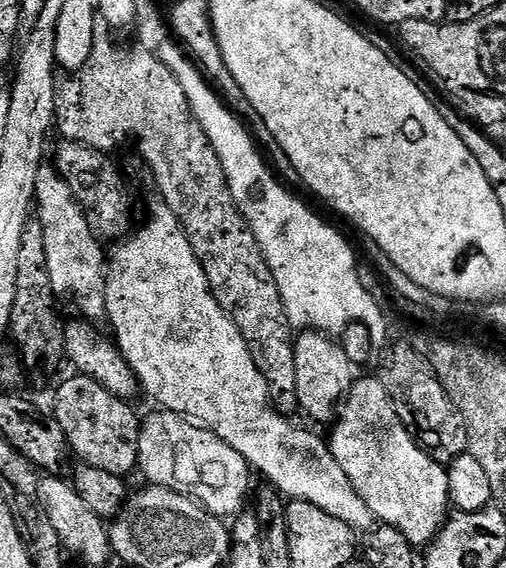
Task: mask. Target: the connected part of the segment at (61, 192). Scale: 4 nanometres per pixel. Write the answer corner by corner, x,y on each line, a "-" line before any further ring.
41,166
36,174
36,199
35,207
40,208
40,216
38,223
44,227
44,245
46,246
46,266
48,267
48,277
52,283
52,291
57,297
77,296
81,300
80,308
85,312
83,315
89,321
96,322
105,315
103,303
97,302
98,285
102,280
102,269
106,264
106,256
100,253
102,248
101,241
97,240
95,232
88,224
88,220
84,217
84,212
80,208
80,203
74,198
72,191
59,174
55,167

